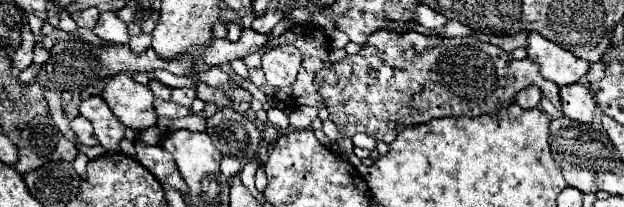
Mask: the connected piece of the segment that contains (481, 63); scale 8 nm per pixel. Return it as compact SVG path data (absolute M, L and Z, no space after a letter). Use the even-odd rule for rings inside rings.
M375 31L369 41L361 47L359 53L347 55L345 59L329 65L319 71L315 77L315 87L325 101L329 119L337 125L341 137L351 139L355 133L367 133L375 141L391 143L397 135L397 123L415 125L425 123L435 117L475 117L483 113L493 113L497 109L515 101L515 95L525 87L525 81L541 87L543 95L557 107L563 109L559 87L541 79L537 65L529 59L515 61L499 47L491 43L481 43L473 37L429 37L415 31L393 33L393 31Z

